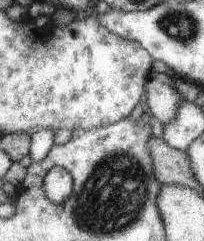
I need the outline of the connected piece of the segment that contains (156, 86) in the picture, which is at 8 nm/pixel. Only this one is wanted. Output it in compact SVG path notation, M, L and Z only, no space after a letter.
M152 73L147 84L147 98L150 111L162 124L169 124L176 117L180 102L184 102L166 73Z

